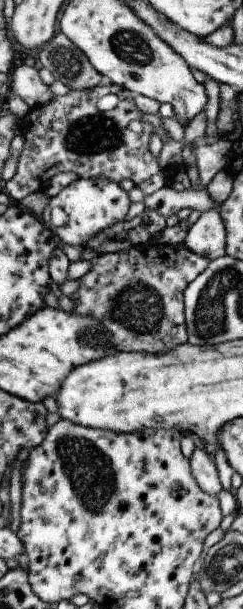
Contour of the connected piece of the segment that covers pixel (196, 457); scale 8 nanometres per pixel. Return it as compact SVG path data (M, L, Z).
M198 448L195 449L193 456L189 460L191 474L193 474L197 486L205 494L217 498L222 490L222 486L214 459L205 450Z

